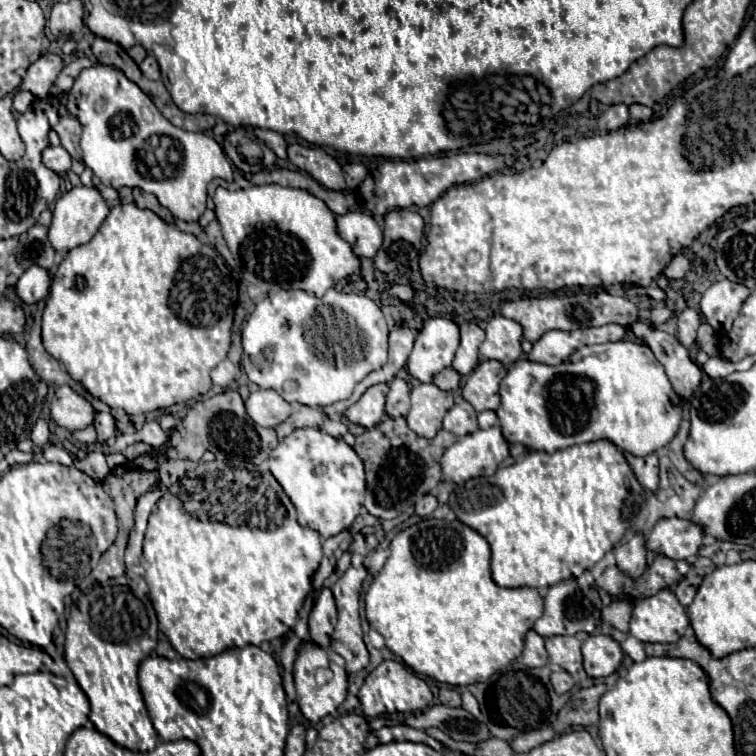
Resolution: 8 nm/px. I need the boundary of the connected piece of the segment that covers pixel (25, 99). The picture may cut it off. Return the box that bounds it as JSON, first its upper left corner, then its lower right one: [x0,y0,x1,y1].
[14,92,36,114]

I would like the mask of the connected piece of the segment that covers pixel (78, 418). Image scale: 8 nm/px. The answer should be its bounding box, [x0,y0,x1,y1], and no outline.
[52,386,94,430]

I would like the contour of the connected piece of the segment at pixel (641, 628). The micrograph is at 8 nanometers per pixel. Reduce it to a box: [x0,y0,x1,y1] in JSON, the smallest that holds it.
[630,590,688,642]

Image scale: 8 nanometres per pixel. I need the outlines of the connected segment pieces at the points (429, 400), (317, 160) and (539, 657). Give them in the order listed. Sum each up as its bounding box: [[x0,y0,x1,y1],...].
[[406,384,454,438],[288,144,346,190],[522,630,548,668]]

